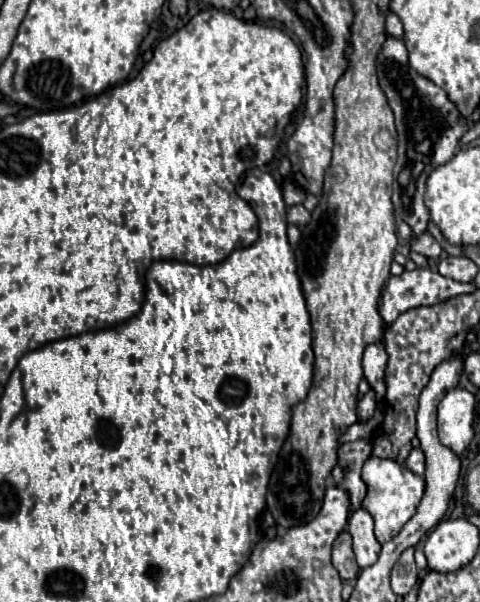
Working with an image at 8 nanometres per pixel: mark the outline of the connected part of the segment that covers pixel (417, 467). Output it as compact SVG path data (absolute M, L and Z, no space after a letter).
M412 448L410 456L406 458L406 468L412 470L414 474L424 474L424 452L420 448Z

